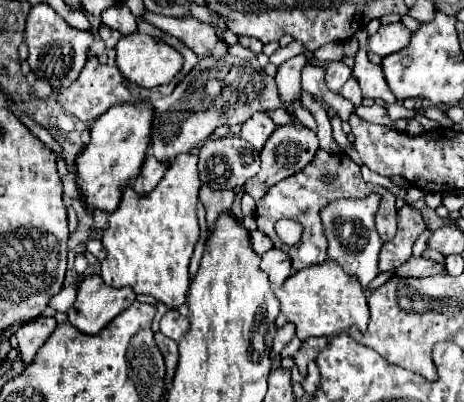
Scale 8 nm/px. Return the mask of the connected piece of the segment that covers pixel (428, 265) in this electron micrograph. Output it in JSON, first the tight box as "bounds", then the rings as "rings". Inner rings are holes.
{"bounds":[395,256,446,278],"rings":[[[411,256],[405,264],[401,264],[395,272],[401,278],[423,278],[423,276],[435,276],[438,274],[446,274],[445,264],[436,263],[435,260],[425,258],[415,258]]]}

